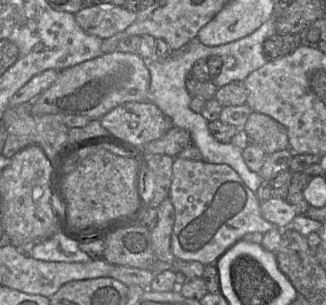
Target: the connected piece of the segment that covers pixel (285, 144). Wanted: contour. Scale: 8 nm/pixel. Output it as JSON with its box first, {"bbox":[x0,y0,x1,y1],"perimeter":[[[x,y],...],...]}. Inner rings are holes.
{"bbox":[243,112,290,155],"perimeter":[[[252,112],[243,129],[266,155],[290,149],[286,128],[268,115]]]}

